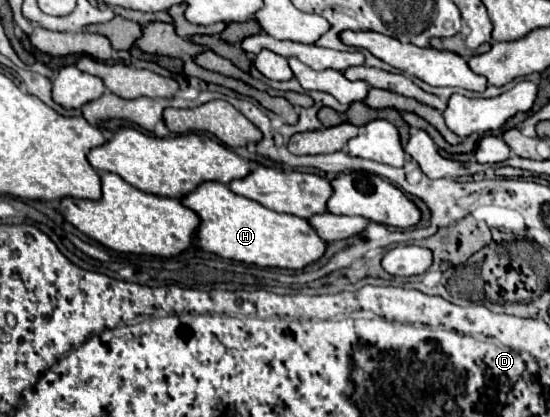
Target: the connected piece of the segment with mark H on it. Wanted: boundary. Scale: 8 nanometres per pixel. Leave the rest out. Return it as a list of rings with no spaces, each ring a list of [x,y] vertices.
[[[205,182],[181,202],[201,218],[201,226],[197,230],[199,246],[221,258],[265,268],[301,270],[325,254],[327,244],[305,218],[273,212],[255,200],[235,194],[227,184]]]

